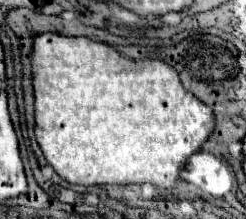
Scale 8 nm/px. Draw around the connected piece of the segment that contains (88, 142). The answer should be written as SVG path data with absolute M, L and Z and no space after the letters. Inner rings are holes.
M53 32L35 34L31 44L31 84L33 84L33 96L35 96L35 136L43 150L43 156L47 164L53 166L53 170L67 180L69 184L81 184L81 186L93 186L93 184L145 184L151 182L163 190L171 190L175 186L175 180L179 180L179 170L183 168L185 160L201 148L201 144L211 136L215 128L215 116L213 110L209 110L207 104L197 100L191 92L187 92L179 80L179 74L173 66L161 62L161 60L129 60L121 56L115 48L95 42L91 38L73 38L73 36L61 36Z

